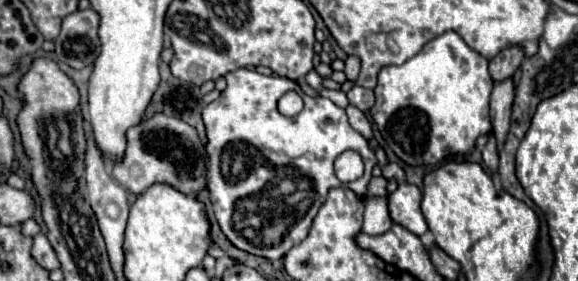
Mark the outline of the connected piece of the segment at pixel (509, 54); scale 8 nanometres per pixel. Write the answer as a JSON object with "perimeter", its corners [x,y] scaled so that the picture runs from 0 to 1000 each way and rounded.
{"perimeter":[[[882,164],[875,178],[869,178],[855,214],[848,214],[848,270],[855,292],[869,292],[875,278],[886,278],[893,263],[893,249],[900,242],[907,192],[903,171],[896,164]]]}

